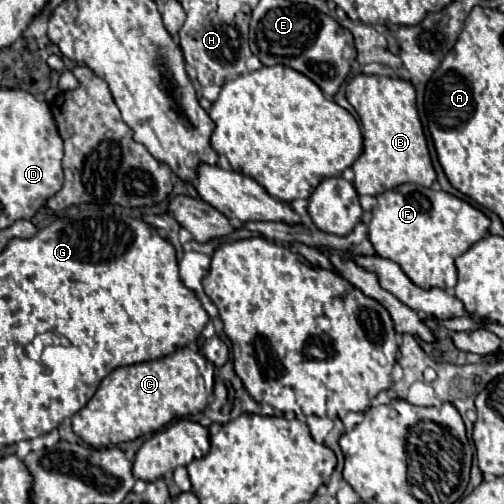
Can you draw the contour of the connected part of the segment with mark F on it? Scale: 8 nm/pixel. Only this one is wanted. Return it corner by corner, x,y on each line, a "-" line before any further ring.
405,183
377,195
377,207
369,221
369,241
383,259
395,261
419,287
453,289
457,285
455,259
485,237
491,221
471,203
421,185

